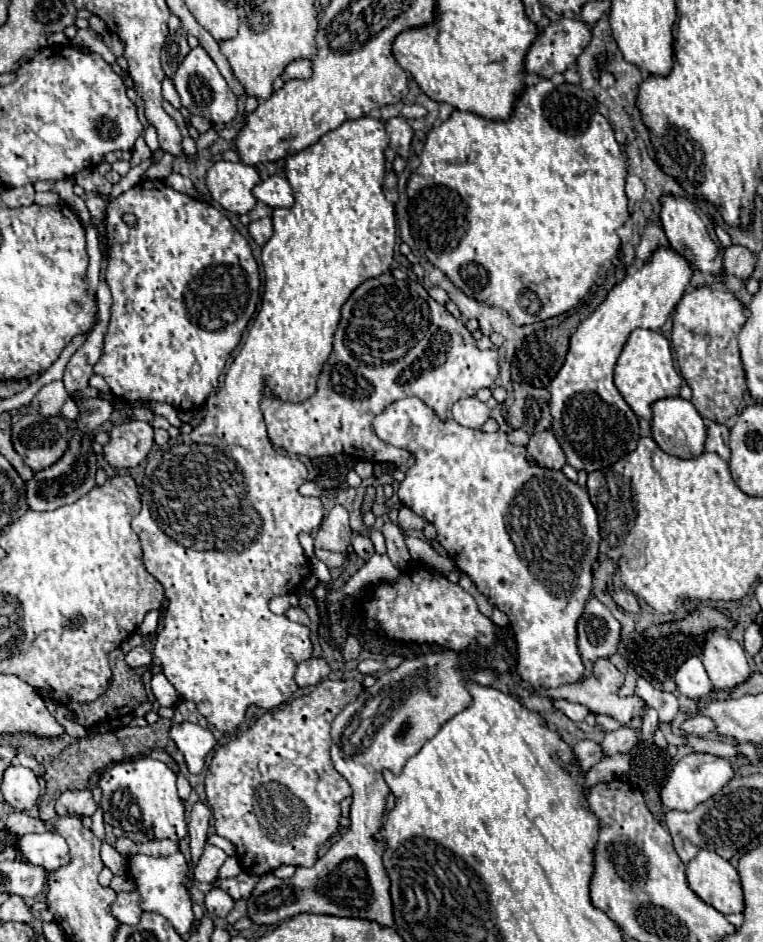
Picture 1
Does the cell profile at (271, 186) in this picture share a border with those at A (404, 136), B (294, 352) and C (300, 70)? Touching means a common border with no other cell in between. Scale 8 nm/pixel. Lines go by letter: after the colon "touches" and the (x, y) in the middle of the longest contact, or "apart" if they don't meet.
A: apart
B: touches (293, 196)
C: apart

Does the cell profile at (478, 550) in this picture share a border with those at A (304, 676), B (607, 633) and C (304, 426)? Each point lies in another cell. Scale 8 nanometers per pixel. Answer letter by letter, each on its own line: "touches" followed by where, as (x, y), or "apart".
A: apart
B: touches (576, 629)
C: touches (400, 446)

